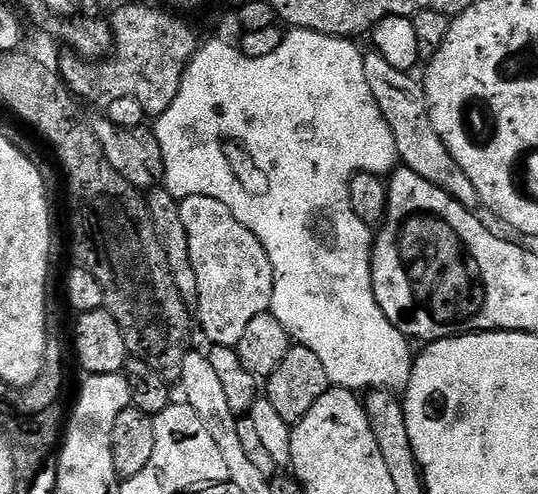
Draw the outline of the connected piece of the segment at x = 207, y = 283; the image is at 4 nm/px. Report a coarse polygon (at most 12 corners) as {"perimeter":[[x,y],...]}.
{"perimeter":[[217,199],[179,201],[197,325],[238,346],[271,308],[265,247]]}

